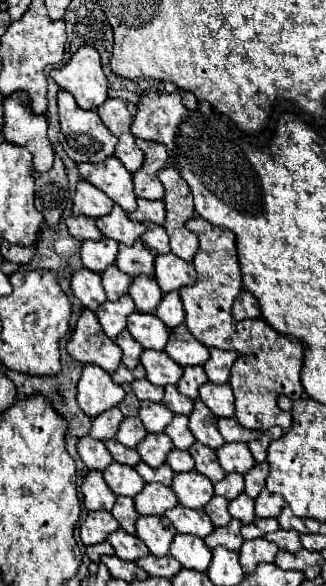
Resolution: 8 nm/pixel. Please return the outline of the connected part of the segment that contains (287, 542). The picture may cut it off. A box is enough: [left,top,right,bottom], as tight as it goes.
[264,530,302,552]

